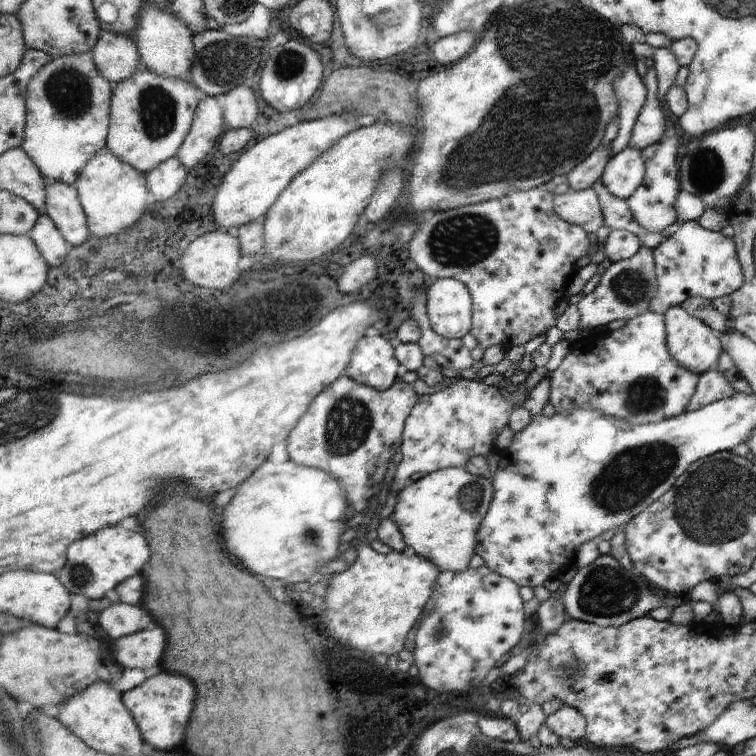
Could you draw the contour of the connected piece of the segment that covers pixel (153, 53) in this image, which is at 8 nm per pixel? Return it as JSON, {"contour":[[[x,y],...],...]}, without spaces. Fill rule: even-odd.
{"contour":[[[145,2],[145,8],[139,16],[139,26],[133,32],[133,40],[139,44],[139,52],[143,56],[143,68],[181,80],[189,80],[191,76],[191,66],[195,60],[193,36],[195,34],[191,26],[181,16],[177,16],[171,10],[159,8],[151,2]]]}

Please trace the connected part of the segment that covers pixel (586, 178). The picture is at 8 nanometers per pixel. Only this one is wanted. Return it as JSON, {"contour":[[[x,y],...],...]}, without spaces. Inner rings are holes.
{"contour":[[[599,146],[591,156],[587,156],[587,160],[583,160],[583,164],[579,164],[565,180],[567,180],[567,186],[569,190],[575,190],[575,192],[581,192],[581,190],[587,190],[591,188],[603,174],[605,166],[607,166],[607,160],[609,160],[609,146]]]}

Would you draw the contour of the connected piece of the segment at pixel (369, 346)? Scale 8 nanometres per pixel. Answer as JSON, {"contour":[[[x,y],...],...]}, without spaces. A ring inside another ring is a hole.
{"contour":[[[373,336],[361,340],[347,374],[363,384],[387,392],[399,382],[399,364],[401,360],[395,346],[383,336]]]}

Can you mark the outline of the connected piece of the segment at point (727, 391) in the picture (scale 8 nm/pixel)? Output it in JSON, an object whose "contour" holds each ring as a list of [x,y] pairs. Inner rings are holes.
{"contour":[[[713,366],[713,368],[707,368],[703,374],[699,374],[699,380],[697,380],[695,392],[689,398],[687,410],[703,408],[705,404],[719,402],[719,400],[729,400],[735,394],[737,394],[735,386],[731,386],[729,378],[723,376],[723,372],[719,372]]]}

